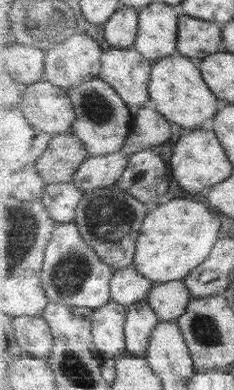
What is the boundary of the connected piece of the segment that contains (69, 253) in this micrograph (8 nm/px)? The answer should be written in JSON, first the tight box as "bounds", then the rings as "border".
{"bounds":[41,222,114,310],"border":[[[58,222],[47,246],[41,280],[50,302],[94,310],[111,302],[111,281],[114,269],[88,245],[76,223]]]}

